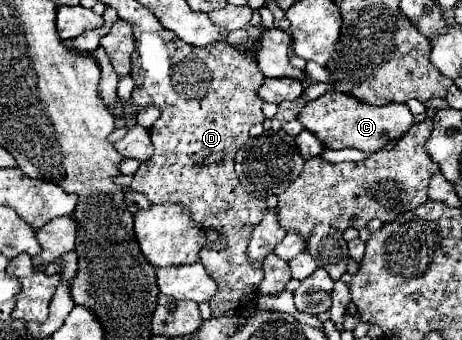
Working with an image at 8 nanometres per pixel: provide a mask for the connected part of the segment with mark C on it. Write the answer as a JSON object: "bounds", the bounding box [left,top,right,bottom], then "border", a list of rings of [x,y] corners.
{"bounds":[297,91,413,153],"border":[[[327,91],[319,99],[313,99],[301,109],[297,119],[305,125],[307,131],[317,135],[325,147],[329,149],[355,147],[365,153],[379,151],[387,141],[401,137],[413,125],[413,115],[409,107],[403,103],[373,107],[339,91]]]}

